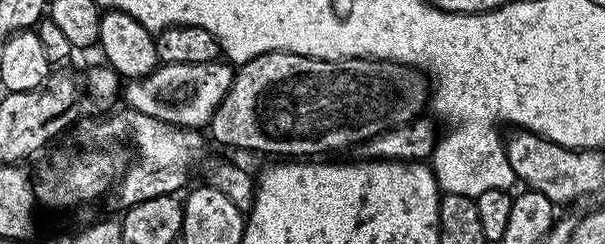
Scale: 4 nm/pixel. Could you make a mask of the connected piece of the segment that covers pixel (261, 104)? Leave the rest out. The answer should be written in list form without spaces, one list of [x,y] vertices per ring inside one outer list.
[[[273,51],[264,53],[252,61],[241,64],[235,70],[234,80],[216,113],[210,118],[208,124],[208,135],[211,140],[223,143],[226,147],[239,147],[242,151],[263,151],[270,157],[322,157],[325,151],[342,151],[345,147],[353,148],[355,145],[364,142],[366,139],[376,137],[393,127],[399,127],[410,123],[413,119],[423,114],[422,106],[428,103],[428,79],[423,72],[406,66],[405,63],[396,63],[388,59],[309,59],[303,55],[293,55],[287,51]]]

